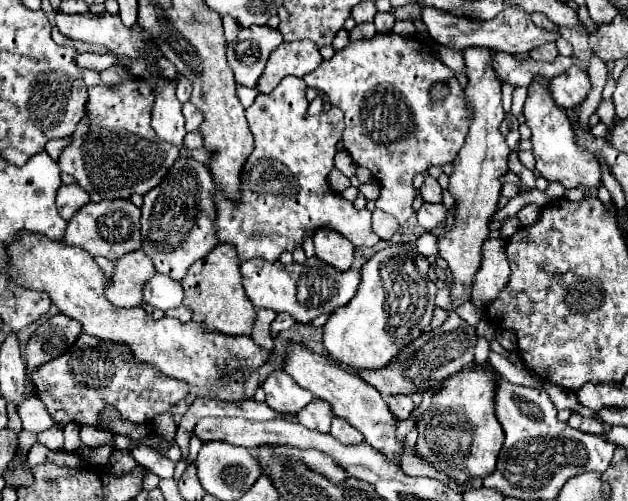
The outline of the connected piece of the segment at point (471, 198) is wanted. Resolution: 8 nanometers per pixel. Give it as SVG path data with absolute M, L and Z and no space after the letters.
M468 48L462 52L466 62L466 76L468 76L468 88L466 88L466 100L474 112L474 122L470 124L470 130L466 134L466 142L462 150L458 152L454 160L454 172L450 174L450 186L448 190L454 194L458 204L458 216L444 236L438 238L438 256L444 258L452 270L454 276L454 288L452 298L456 304L470 300L472 280L476 270L480 268L482 260L482 242L488 238L488 220L496 212L496 204L500 198L500 176L508 172L506 160L510 154L510 148L506 146L504 136L500 134L498 126L504 120L502 110L502 94L500 86L502 82L492 74L492 50L488 48Z

